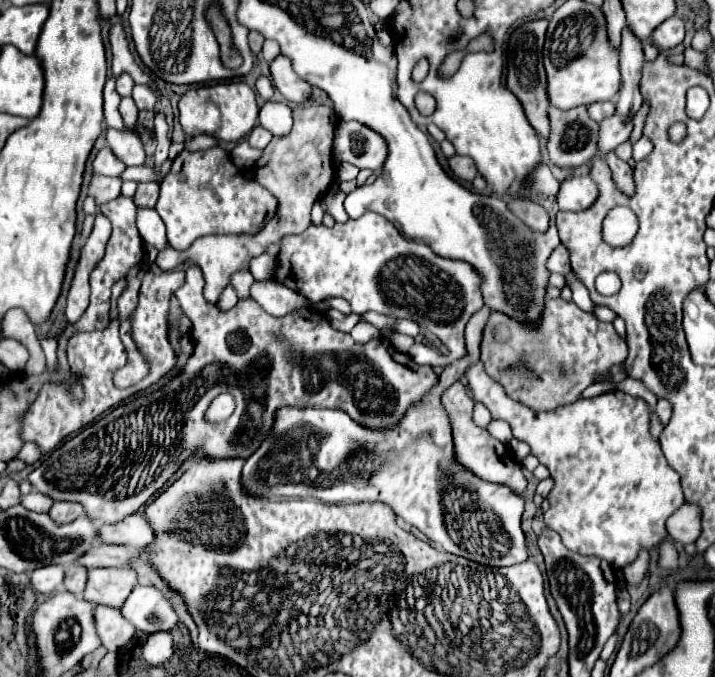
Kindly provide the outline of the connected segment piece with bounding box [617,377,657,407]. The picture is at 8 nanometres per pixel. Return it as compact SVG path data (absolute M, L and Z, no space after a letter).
M627 377L625 381L617 383L617 389L619 389L619 391L623 391L623 393L627 393L627 395L643 397L647 403L651 403L651 407L655 407L655 403L657 403L657 397L655 397L653 393L649 393L649 391L643 387L643 383L641 383L641 381L637 381L637 379Z

